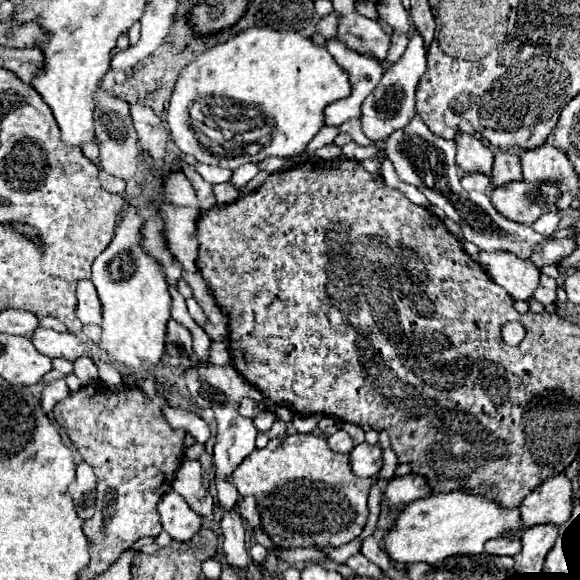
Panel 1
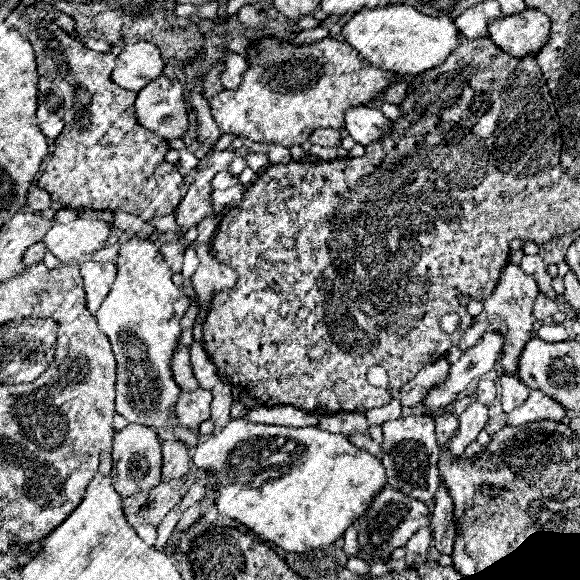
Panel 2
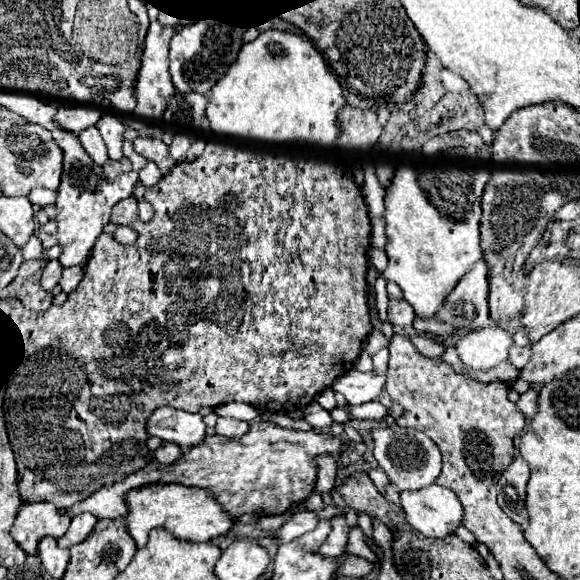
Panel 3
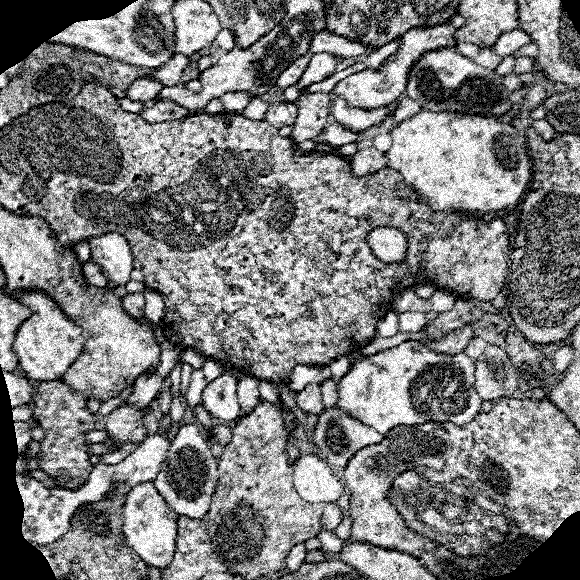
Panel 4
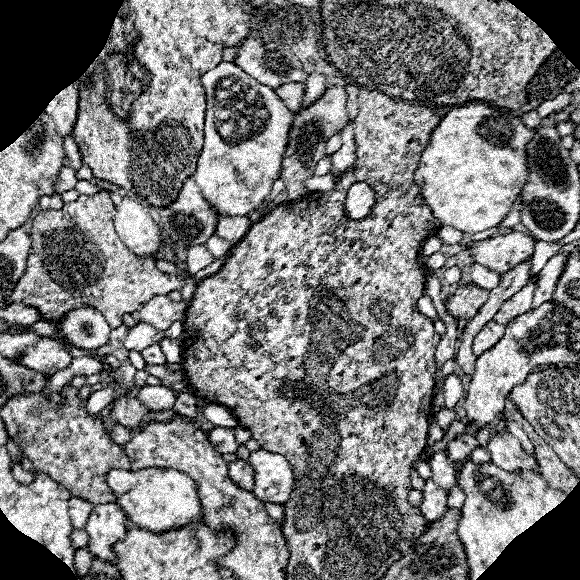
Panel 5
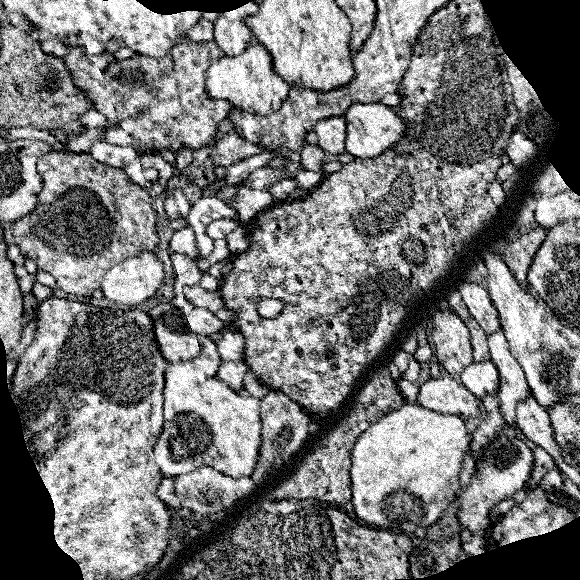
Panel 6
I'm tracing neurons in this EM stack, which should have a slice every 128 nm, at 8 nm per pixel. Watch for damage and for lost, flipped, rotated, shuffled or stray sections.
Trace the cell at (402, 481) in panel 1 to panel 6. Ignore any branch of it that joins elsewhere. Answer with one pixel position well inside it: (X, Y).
(331, 131)

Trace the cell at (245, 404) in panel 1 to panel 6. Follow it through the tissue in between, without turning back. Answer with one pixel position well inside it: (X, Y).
(177, 205)

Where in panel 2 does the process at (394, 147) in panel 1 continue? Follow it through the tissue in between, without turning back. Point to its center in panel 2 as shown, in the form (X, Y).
(476, 361)

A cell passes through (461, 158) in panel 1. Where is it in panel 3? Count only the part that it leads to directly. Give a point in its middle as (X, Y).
(154, 86)

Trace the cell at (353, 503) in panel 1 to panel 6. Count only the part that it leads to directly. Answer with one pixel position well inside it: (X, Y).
(378, 64)

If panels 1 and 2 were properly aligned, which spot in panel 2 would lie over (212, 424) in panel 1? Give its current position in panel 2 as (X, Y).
(189, 165)

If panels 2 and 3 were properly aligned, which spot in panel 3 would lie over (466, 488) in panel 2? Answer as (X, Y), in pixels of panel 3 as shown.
(133, 87)

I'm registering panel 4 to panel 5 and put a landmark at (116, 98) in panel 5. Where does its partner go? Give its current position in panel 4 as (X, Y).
(422, 513)

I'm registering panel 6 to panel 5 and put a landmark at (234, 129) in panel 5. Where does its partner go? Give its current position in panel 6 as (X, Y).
(189, 421)

